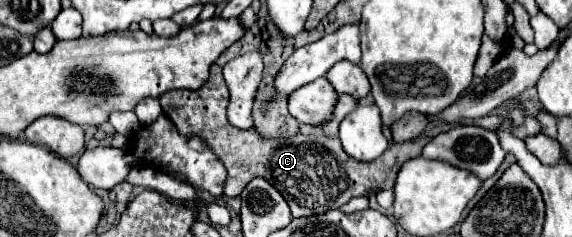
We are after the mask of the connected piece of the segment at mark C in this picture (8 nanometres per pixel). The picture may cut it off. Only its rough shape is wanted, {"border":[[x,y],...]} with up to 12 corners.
{"border":[[222,68],[160,104],[228,172],[226,196],[264,176],[294,218],[390,190],[422,140],[368,164],[320,134],[264,140],[226,120]]}

